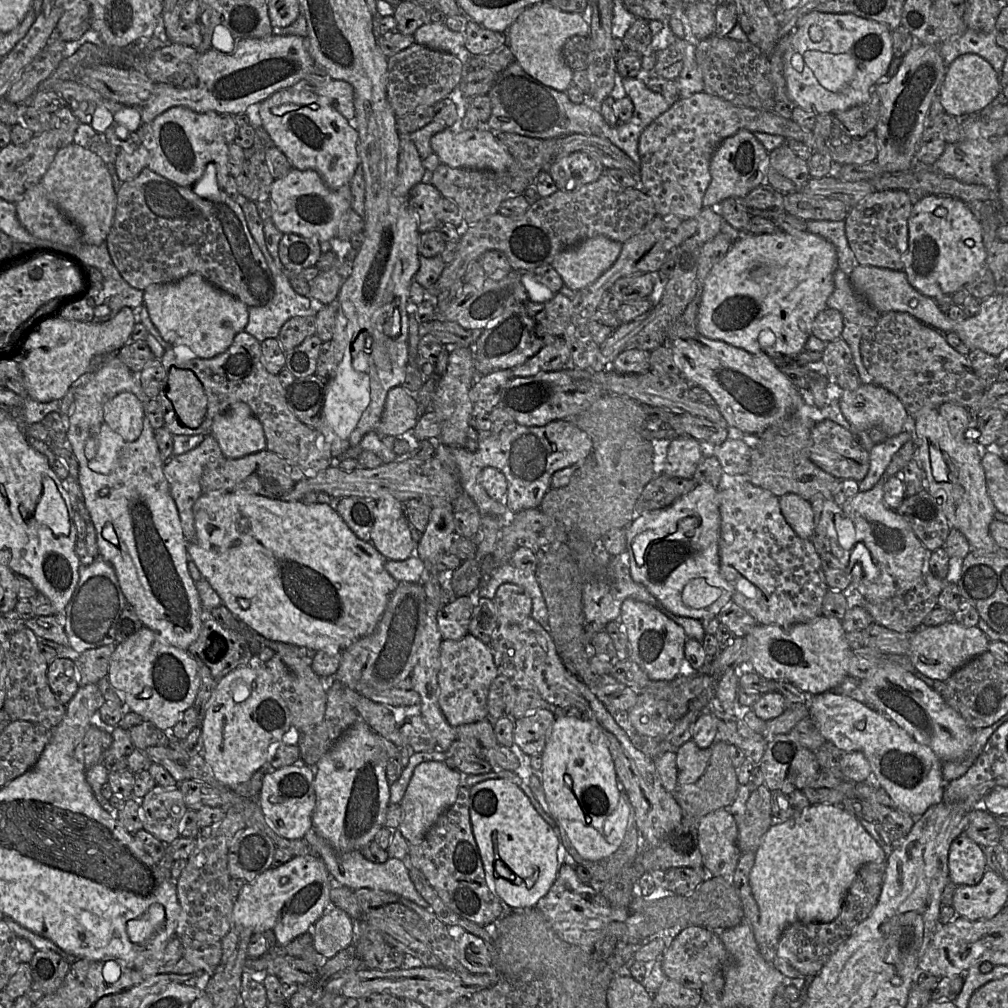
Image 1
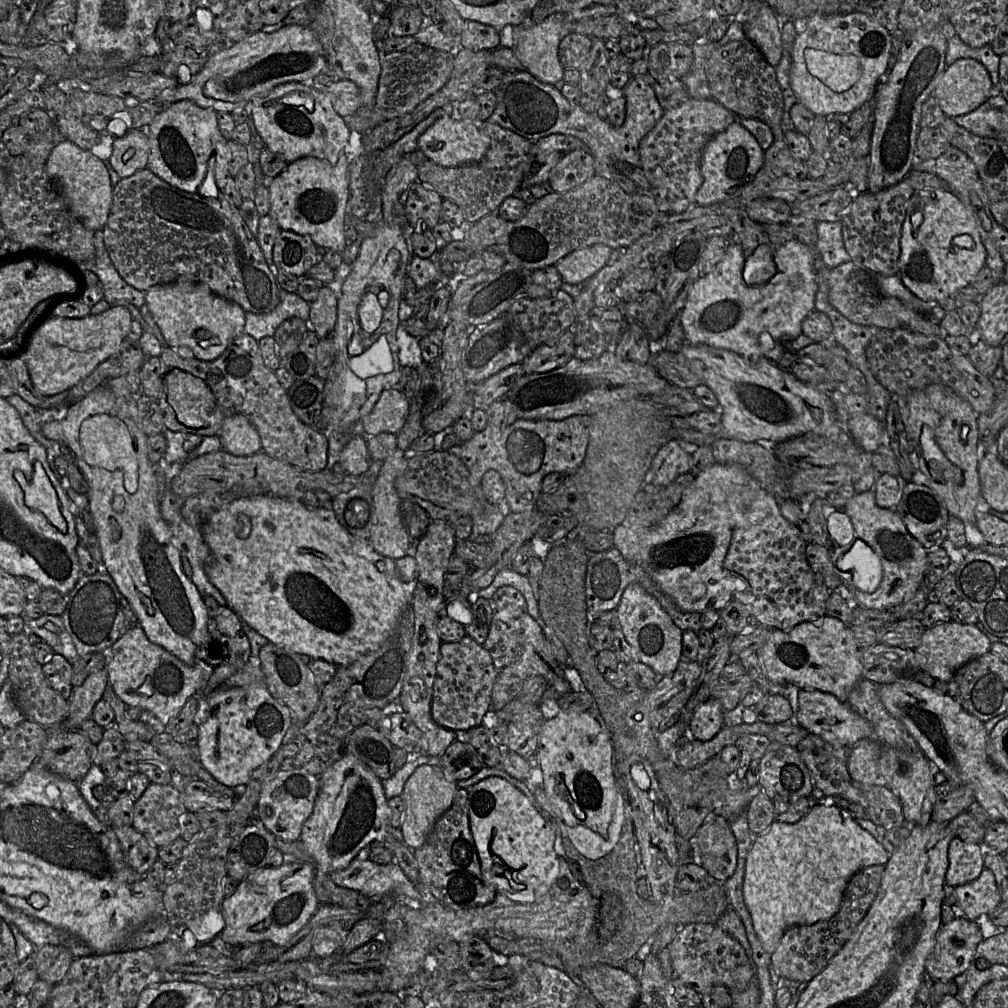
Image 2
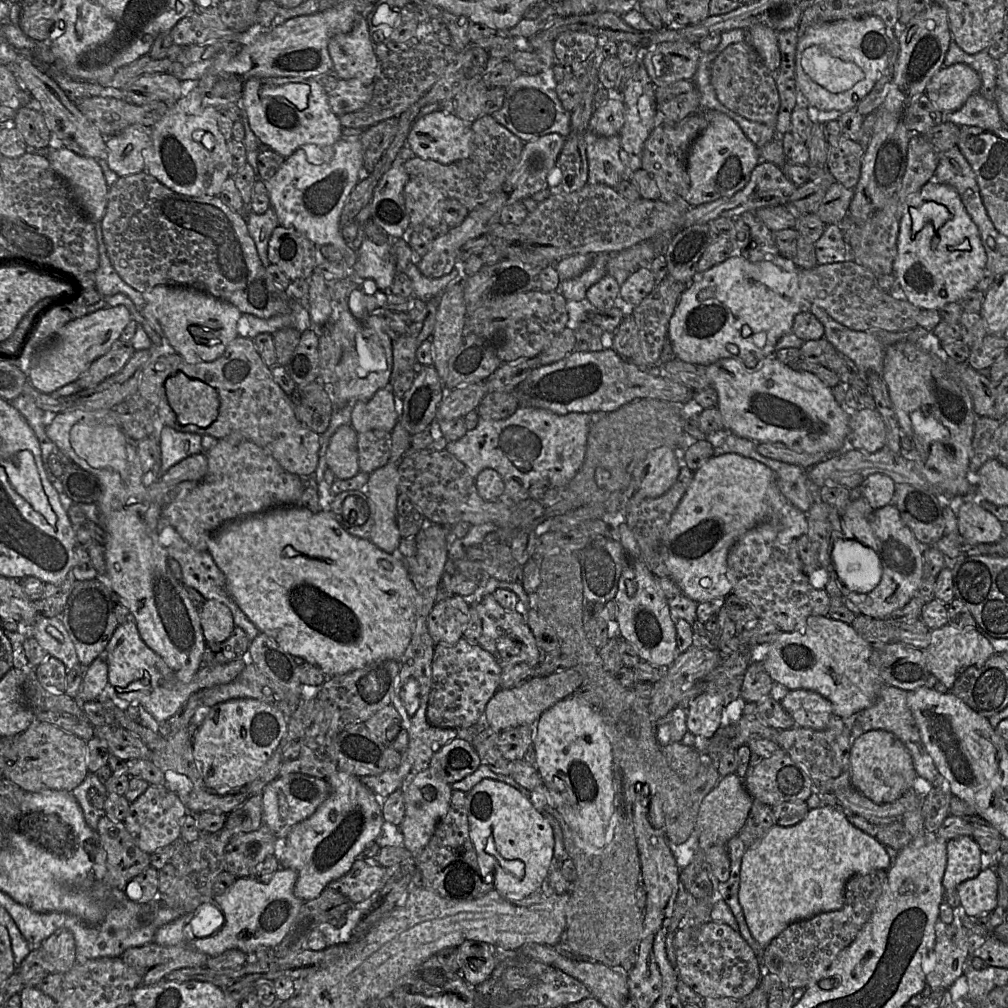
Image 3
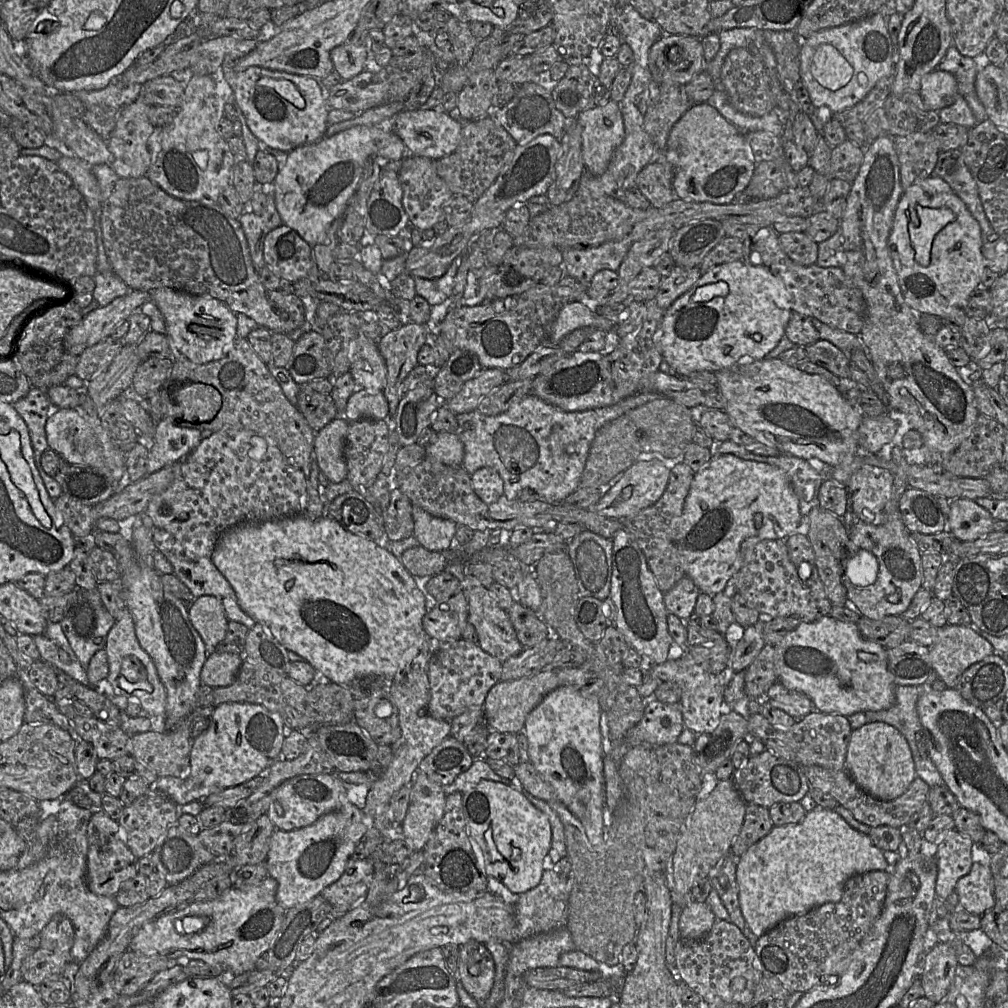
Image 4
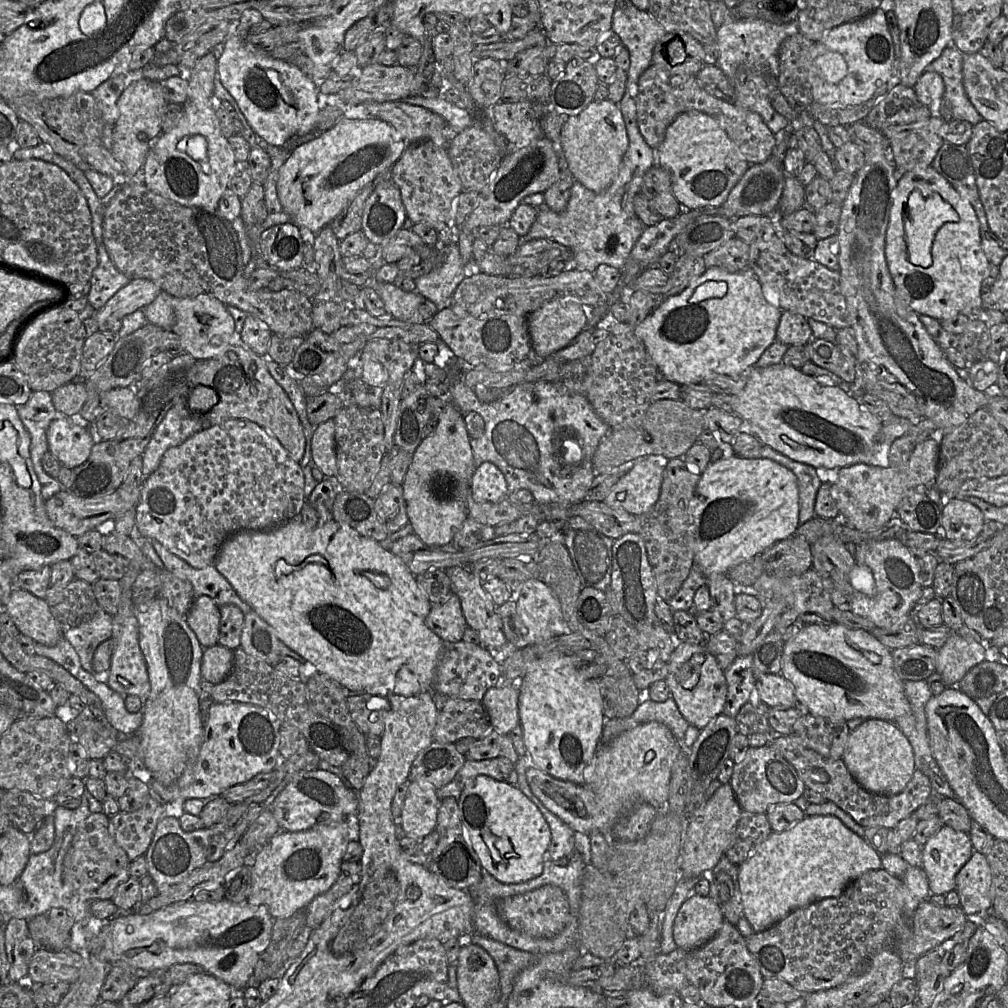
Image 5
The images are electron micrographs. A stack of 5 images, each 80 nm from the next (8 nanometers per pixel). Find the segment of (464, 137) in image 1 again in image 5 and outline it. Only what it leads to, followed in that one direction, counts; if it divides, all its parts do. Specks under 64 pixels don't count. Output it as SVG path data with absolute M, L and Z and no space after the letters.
M405 101L367 102L360 104L366 105L368 112L373 118L381 119L392 125L406 139L406 141L408 141L408 145L410 143L426 140L430 141L436 146L447 146L452 138L452 134L450 133L450 129L444 118L421 106L409 104Z

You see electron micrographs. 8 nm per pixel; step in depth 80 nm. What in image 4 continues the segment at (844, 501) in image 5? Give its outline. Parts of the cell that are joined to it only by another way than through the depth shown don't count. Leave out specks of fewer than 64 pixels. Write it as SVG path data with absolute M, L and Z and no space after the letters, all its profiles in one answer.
M863 466L846 483L852 515L867 524L883 523L883 511L892 497L894 478L884 468Z

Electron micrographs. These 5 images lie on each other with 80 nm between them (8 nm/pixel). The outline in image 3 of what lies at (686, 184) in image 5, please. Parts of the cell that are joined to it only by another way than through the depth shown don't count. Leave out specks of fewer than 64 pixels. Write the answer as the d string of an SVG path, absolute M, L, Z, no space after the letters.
M719 111L703 112L708 124L691 145L687 156L690 184L684 200L691 207L733 196L746 186L754 168L760 163L758 148L733 119Z

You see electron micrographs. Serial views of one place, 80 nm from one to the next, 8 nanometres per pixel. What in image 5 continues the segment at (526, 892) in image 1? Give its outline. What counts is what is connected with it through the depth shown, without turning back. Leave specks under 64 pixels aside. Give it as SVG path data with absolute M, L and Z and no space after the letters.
M478 775L458 798L460 818L481 867L502 884L520 884L543 871L551 831L539 809L517 786Z

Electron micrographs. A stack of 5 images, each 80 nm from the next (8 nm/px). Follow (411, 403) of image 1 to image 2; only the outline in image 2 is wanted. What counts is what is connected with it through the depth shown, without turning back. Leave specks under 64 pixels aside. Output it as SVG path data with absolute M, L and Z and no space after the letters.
M396 388L384 390L373 410L362 421L364 434L397 434L406 422L410 411L410 399Z

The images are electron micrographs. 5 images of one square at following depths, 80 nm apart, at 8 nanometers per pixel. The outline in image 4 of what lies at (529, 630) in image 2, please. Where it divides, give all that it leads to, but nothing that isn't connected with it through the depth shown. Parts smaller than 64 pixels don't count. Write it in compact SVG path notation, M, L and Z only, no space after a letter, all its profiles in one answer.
M472 584L468 590L467 602L468 622L474 625L479 637L478 644L484 651L504 662L524 649L507 611L498 605L488 587Z

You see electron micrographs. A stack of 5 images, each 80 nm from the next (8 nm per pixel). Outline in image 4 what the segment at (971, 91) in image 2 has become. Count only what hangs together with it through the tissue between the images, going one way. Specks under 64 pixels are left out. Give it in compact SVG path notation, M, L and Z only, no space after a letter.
M933 70L923 76L919 93L927 108L939 112L958 97L957 80L949 72Z

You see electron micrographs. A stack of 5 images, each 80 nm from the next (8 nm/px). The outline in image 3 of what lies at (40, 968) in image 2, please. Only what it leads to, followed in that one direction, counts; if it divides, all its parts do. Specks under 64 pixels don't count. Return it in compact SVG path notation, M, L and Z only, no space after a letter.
M66 928L57 929L39 947L45 956L48 973L65 974L75 963L75 941L72 932Z

